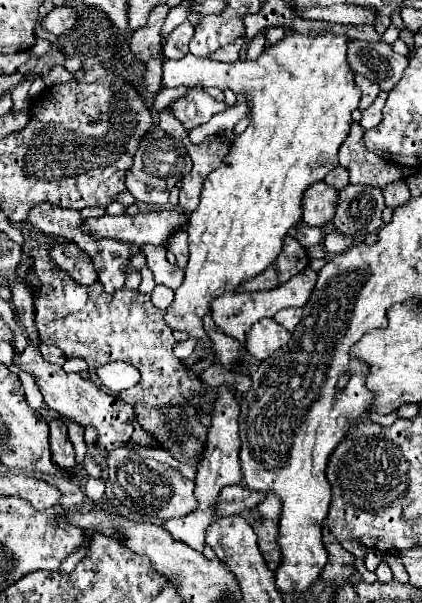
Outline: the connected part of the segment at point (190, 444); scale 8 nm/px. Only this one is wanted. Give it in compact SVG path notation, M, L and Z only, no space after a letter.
M48 246L34 248L32 256L34 270L42 282L40 296L34 296L36 328L42 342L58 346L68 358L86 360L90 380L98 386L98 366L116 360L132 364L142 378L136 386L124 390L124 400L134 406L138 422L144 430L150 430L150 434L176 460L196 464L202 448L206 446L206 426L200 424L198 410L190 400L194 394L206 394L208 390L198 376L190 374L188 368L172 354L176 340L164 322L164 312L150 302L148 294L138 290L120 288L114 294L106 294L100 282L94 282L92 286L76 284L50 260Z

